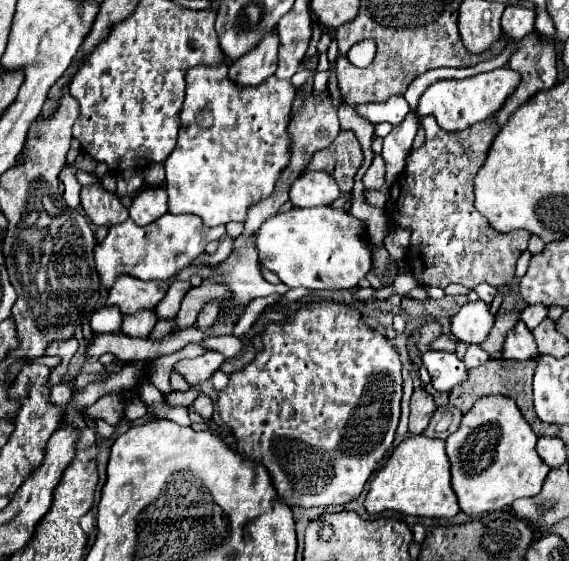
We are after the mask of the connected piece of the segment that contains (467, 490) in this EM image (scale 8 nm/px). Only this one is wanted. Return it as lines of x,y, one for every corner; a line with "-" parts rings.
505,395
479,397
479,401
467,413
463,413
459,429
451,433
445,443
447,443
447,457
451,461
451,485
459,499
461,511
467,515
497,511
509,507
515,499
535,497
541,491
543,481
549,473
549,465
543,463
543,459
539,459
535,449
537,435
519,413
515,401

